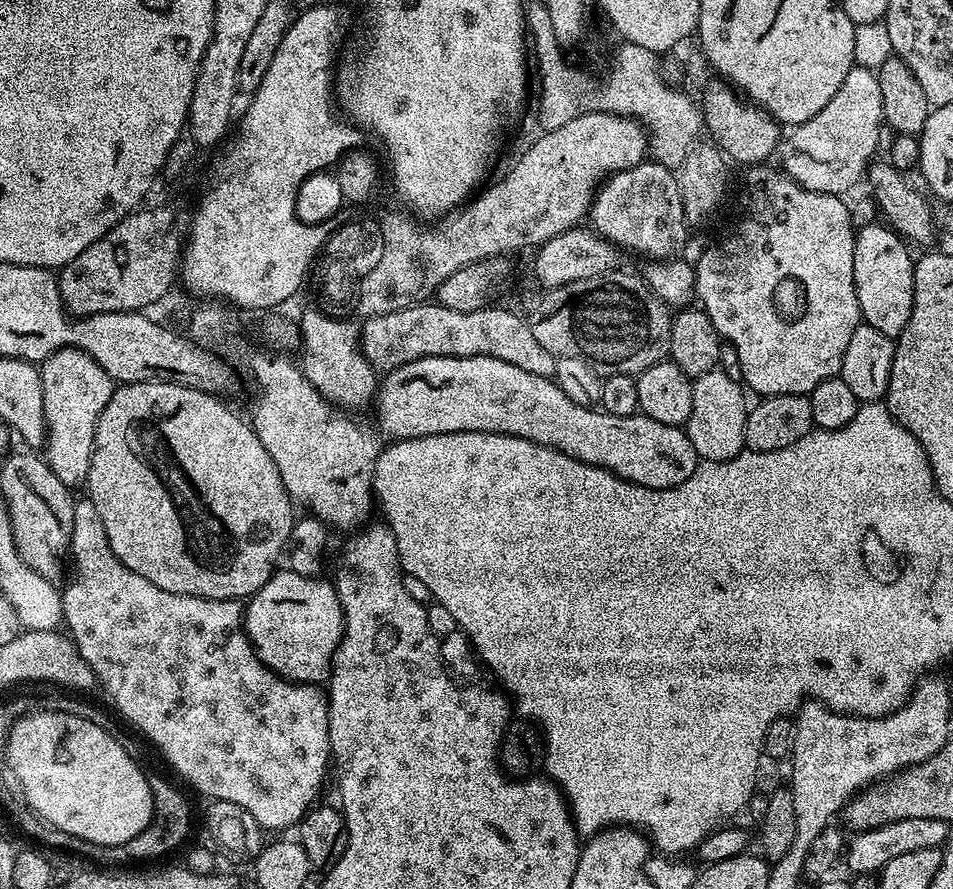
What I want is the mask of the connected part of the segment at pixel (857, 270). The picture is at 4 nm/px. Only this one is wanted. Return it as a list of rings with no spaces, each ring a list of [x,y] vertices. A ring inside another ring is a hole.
[[[880,222],[859,229],[854,242],[854,286],[863,323],[893,338],[910,322],[914,302],[914,256],[907,247],[897,232]]]

